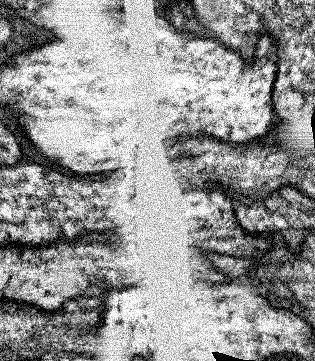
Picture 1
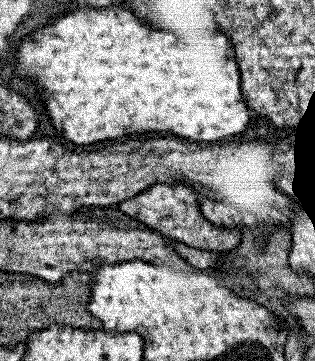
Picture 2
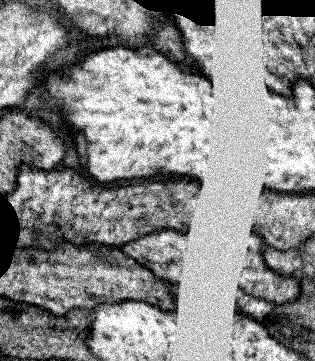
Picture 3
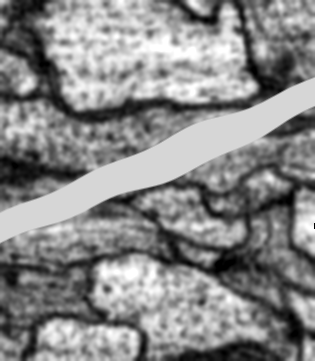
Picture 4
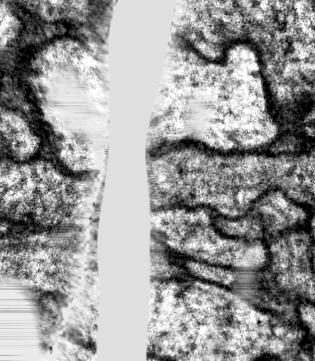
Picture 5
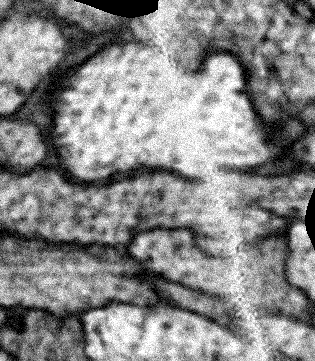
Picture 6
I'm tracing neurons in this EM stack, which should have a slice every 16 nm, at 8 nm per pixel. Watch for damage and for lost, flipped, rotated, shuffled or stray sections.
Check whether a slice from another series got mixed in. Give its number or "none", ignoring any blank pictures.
none

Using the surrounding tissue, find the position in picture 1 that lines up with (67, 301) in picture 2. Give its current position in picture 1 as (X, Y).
(68, 328)

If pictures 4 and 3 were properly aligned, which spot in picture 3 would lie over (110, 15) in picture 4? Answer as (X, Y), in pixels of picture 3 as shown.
(148, 87)

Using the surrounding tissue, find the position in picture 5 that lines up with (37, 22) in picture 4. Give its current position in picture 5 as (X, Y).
(25, 79)

